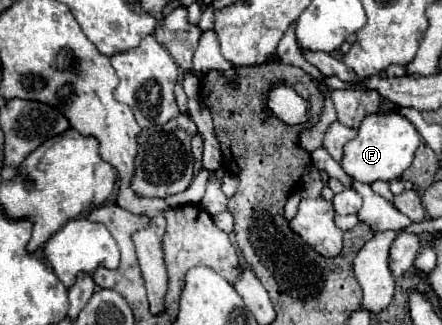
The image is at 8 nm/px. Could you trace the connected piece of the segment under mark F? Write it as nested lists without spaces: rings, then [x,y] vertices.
[[[373,113],[363,119],[357,137],[345,143],[341,167],[351,179],[361,183],[371,185],[373,181],[393,181],[399,179],[403,171],[411,165],[417,147],[419,147],[419,133],[409,119],[397,113],[385,113],[385,115]]]

